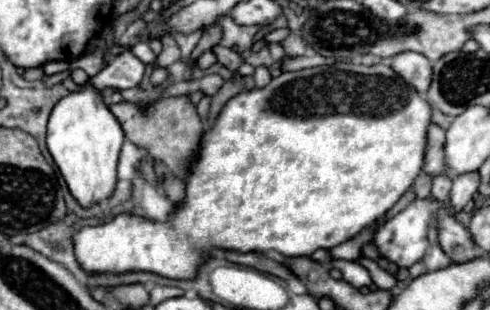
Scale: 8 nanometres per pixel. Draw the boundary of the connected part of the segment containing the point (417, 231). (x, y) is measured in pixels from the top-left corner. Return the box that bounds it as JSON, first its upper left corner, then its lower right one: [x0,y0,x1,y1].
[374,199,446,267]

